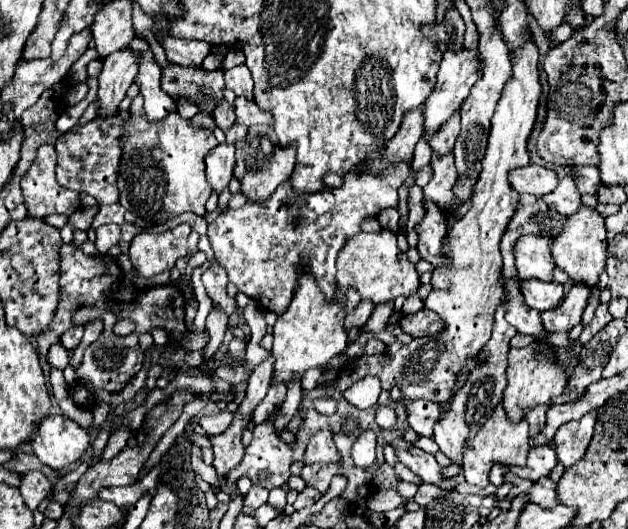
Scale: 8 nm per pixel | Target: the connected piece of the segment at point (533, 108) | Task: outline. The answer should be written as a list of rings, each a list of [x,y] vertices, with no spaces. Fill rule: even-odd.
[[[531,37],[525,39],[525,45],[519,49],[509,49],[511,55],[511,79],[505,83],[501,99],[495,107],[495,113],[491,117],[491,133],[489,133],[489,143],[487,143],[487,153],[483,157],[483,171],[479,175],[479,181],[475,185],[473,191],[473,207],[469,209],[469,213],[461,219],[457,219],[451,225],[451,231],[443,243],[443,253],[449,257],[447,265],[435,267],[433,277],[431,277],[431,285],[433,291],[427,295],[427,299],[423,301],[423,307],[435,311],[441,315],[441,319],[445,321],[445,331],[441,331],[441,335],[435,337],[425,337],[425,339],[413,339],[411,343],[403,345],[397,353],[381,353],[381,355],[361,355],[357,359],[351,359],[347,363],[347,367],[343,367],[343,373],[339,371],[335,383],[331,387],[315,387],[311,391],[303,391],[301,397],[301,425],[295,433],[295,445],[287,445],[279,439],[279,435],[273,431],[273,421],[265,421],[261,425],[255,425],[253,429],[253,439],[245,449],[245,457],[243,461],[227,473],[227,481],[237,483],[241,477],[249,477],[253,485],[265,485],[265,489],[275,489],[279,485],[283,485],[289,479],[289,467],[299,461],[303,457],[303,447],[307,445],[307,439],[321,429],[323,425],[331,427],[335,431],[335,441],[339,447],[339,453],[343,457],[343,461],[339,465],[305,465],[303,467],[303,479],[307,481],[307,485],[317,487],[319,491],[327,491],[331,477],[335,475],[345,475],[349,479],[347,489],[343,491],[345,499],[357,499],[357,489],[361,485],[367,485],[377,467],[385,461],[383,459],[383,445],[391,441],[393,435],[397,435],[399,431],[381,431],[375,425],[375,409],[379,405],[391,405],[395,409],[395,413],[401,417],[405,415],[405,407],[399,403],[393,403],[389,399],[389,389],[393,385],[397,385],[401,389],[401,393],[407,399],[429,399],[429,401],[437,401],[443,403],[451,397],[451,391],[455,387],[455,379],[461,373],[461,367],[465,363],[465,359],[471,359],[473,355],[479,355],[479,351],[485,347],[485,343],[489,341],[491,329],[493,329],[493,313],[497,309],[497,305],[503,299],[501,293],[501,253],[499,253],[499,241],[501,235],[505,231],[505,223],[509,223],[515,207],[517,207],[517,197],[519,193],[515,193],[509,185],[507,185],[507,171],[509,169],[517,169],[521,165],[529,165],[529,153],[527,153],[527,137],[531,135],[533,123],[535,123],[535,115],[537,115],[537,103],[539,103],[539,95],[541,95],[541,85],[539,85],[539,73],[537,73],[537,47],[533,43]],[[367,375],[375,375],[381,381],[381,395],[379,395],[379,403],[373,405],[367,411],[359,411],[353,405],[349,405],[343,399],[343,391],[347,387],[351,387],[355,381],[367,377]],[[317,397],[333,397],[339,401],[337,413],[331,417],[323,417],[313,409],[313,401]],[[347,417],[353,417],[359,425],[359,429],[375,429],[377,431],[377,461],[369,467],[369,469],[361,469],[353,463],[351,459],[351,445],[355,441],[355,433],[345,433],[343,431],[343,421]],[[267,469],[271,473],[269,479],[259,479],[257,473]]]

